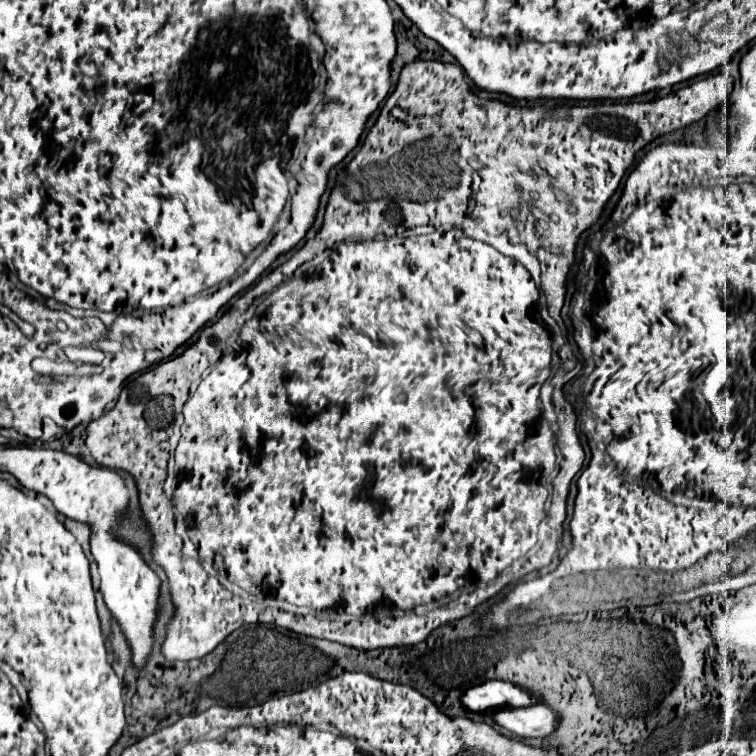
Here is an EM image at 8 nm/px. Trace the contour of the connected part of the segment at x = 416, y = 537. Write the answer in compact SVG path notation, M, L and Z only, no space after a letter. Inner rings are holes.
M430 60L430 62L412 62L412 64L406 64L406 66L404 66L404 68L402 68L402 74L400 74L400 78L398 78L398 86L396 86L396 90L394 90L394 92L392 92L392 94L390 94L390 96L388 96L388 100L386 100L386 102L384 102L384 108L382 108L382 112L380 112L380 116L378 116L378 120L376 120L376 124L374 124L374 128L372 128L372 130L370 130L370 132L368 132L368 136L366 136L366 140L364 140L364 144L362 144L362 148L360 148L360 152L358 152L358 154L356 154L356 156L354 156L354 160L352 160L352 162L350 162L350 164L348 164L348 166L346 166L346 168L344 168L344 170L342 170L342 172L340 172L340 174L338 174L338 178L336 178L336 182L338 182L338 184L336 184L336 186L334 186L334 190L332 190L332 194L330 194L330 200L328 200L328 206L326 206L326 214L324 214L324 226L322 226L322 230L320 230L320 234L316 234L316 238L314 238L314 240L308 240L308 242L306 242L306 244L304 244L304 246L302 246L302 248L300 248L300 250L296 250L296 252L294 252L294 256L292 256L292 258L290 258L290 260L288 260L288 262L284 262L284 264L282 264L282 266L280 266L280 268L276 268L276 270L274 270L274 272L270 272L270 274L268 274L268 280L270 280L270 290L268 290L268 292L270 292L270 294L268 294L268 296L266 296L266 298L264 298L264 300L262 300L262 302L260 302L260 304L258 304L258 306L256 306L256 310L254 310L254 316L252 316L252 318L250 318L250 320L248 320L248 322L244 322L244 314L246 314L246 312L244 312L244 308L234 308L234 310L232 310L232 312L228 312L228 314L226 314L226 316L224 316L224 318L220 318L220 320L218 320L218 322L216 322L216 324L212 324L212 326L208 326L208 328L204 328L204 330L202 330L202 334L200 334L200 338L198 338L198 340L196 340L196 342L194 342L194 344L192 344L192 346L190 346L190 348L188 348L188 350L186 350L186 352L184 352L184 354L182 354L182 356L178 356L178 358L174 358L174 360L168 360L168 362L162 362L162 364L158 364L158 366L156 366L156 368L152 368L152 370L148 370L148 372L144 372L144 374L140 374L140 376L136 376L136 378L132 378L132 380L130 380L130 382L128 382L128 384L126 384L126 386L124 386L124 388L122 388L122 394L120 394L120 402L118 402L118 404L116 404L116 406L114 406L114 410L110 410L110 412L108 412L108 414L106 414L106 416L102 416L102 418L98 418L98 420L94 420L94 422L90 422L90 424L88 424L88 428L86 428L86 432L88 432L88 438L86 438L86 446L88 446L88 448L90 448L90 454L92 454L92 456L94 456L94 460L96 460L96 462L98 462L98 464L100 464L100 466L104 466L104 468L110 468L110 470L120 470L120 468L124 468L124 470L126 470L126 472L130 472L130 474L132 474L132 476L134 476L134 480L136 480L136 486L138 486L138 492L140 492L140 506L142 506L142 512L144 512L144 518L146 518L146 522L147 522L147 526L148 526L148 531L149 531L149 533L150 533L150 535L151 535L151 541L152 541L152 543L151 543L151 553L152 553L152 559L153 559L153 560L158 560L158 562L160 562L160 564L162 564L162 566L164 566L164 568L166 568L166 570L168 570L168 578L170 578L170 588L172 588L172 598L174 598L174 604L176 604L176 616L174 616L174 622L172 622L172 624L170 624L170 628L168 628L168 638L166 638L166 642L164 642L164 646L162 646L162 654L164 654L164 656L166 656L166 658L168 658L168 660L194 660L194 658L202 658L202 656L206 656L206 654L208 654L208 652L212 652L212 650L214 650L214 648L216 648L216 646L218 646L218 644L220 644L220 642L222 642L222 640L224 640L224 638L226 638L226 636L228 636L228 634L232 634L232 632L234 632L234 630L238 630L238 628L240 628L240 626L242 626L242 624L258 624L258 622L272 622L272 624L275 624L275 625L277 625L277 626L279 626L279 627L282 627L282 628L288 628L288 630L292 630L292 632L298 632L298 634L306 634L306 636L314 636L314 638L324 638L324 640L332 640L332 642L340 642L340 644L348 644L348 646L354 646L354 648L364 648L364 650L368 650L368 648L394 648L394 646L414 646L414 644L418 644L418 642L422 642L422 640L426 640L426 638L428 638L428 634L430 634L430 632L432 632L432 630L436 630L436 628L438 628L438 626L444 626L444 624L448 624L448 622L454 622L454 620L460 620L460 618L464 618L464 616L470 616L470 614L472 614L472 612L474 612L474 608L476 608L476 606L478 606L478 604L482 604L482 602L486 602L486 600L490 600L490 598L494 598L494 596L498 596L498 594L500 594L500 592L502 592L502 590L504 590L504 588L506 588L506 586L508 586L508 584L510 584L510 582L512 582L512 580L518 580L518 578L520 578L520 576L524 576L524 574L528 574L528 572L534 572L534 571L539 571L539 570L540 570L540 568L543 568L543 567L545 567L545 566L546 566L546 564L550 564L550 560L552 560L552 556L554 556L554 554L556 554L556 552L558 552L558 544L560 544L560 538L562 538L562 532L564 532L564 526L562 526L562 524L564 524L564 520L566 520L566 498L568 498L568 490L570 490L570 482L572 482L572 478L574 478L574 476L576 476L576 472L578 472L578 470L580 470L580 468L582 468L582 462L584 462L584 450L582 450L582 444L580 444L580 440L578 440L578 434L577 434L577 431L576 431L576 420L577 420L577 419L576 419L576 415L575 415L575 413L574 413L574 409L573 409L573 406L572 406L572 404L571 404L571 403L570 403L570 402L569 402L569 401L568 401L568 400L567 400L567 399L566 399L566 398L565 398L565 396L564 396L564 393L563 393L563 392L562 392L562 391L561 391L561 392L556 392L556 391L554 391L554 386L553 386L553 385L552 385L552 384L551 384L551 379L552 379L552 377L550 377L550 376L552 376L552 354L554 354L554 350L558 350L558 349L559 349L559 348L560 348L560 347L561 347L561 346L563 346L563 345L564 345L564 344L565 344L565 343L566 343L566 338L565 338L565 332L564 332L564 330L563 330L563 329L562 329L562 328L561 328L561 327L559 327L559 326L558 326L558 324L557 324L557 323L556 323L556 321L554 321L554 320L562 320L562 318L560 318L560 308L562 308L562 304L564 304L564 296L566 296L566 284L568 284L568 274L570 274L570 268L572 268L572 266L574 266L574 260L576 260L576 254L574 254L574 252L572 252L572 250L576 250L576 244L578 244L578 238L580 238L580 234L582 234L582 232L584 232L584 230L588 230L588 228L590 228L590 226L592 226L592 224L594 224L594 222L598 222L598 218L600 218L600 214L602 214L602 210L604 210L604 206L606 206L606 202L608 202L608 200L610 200L610 196L612 196L612 194L614 194L614 192L616 192L616 190L618 190L618 186L620 186L620 180L622 180L622 176L624 176L624 172L626 172L626 170L628 170L628 168L630 168L630 166L632 166L632 162L634 162L634 152L638 152L638 150L642 150L642 148L644 148L644 146L646 146L646 144L650 144L650 142L652 142L652 140L656 140L656 138L660 138L660 136L664 136L664 134L670 134L670 132L674 132L674 130L678 130L678 128L684 128L684 126L690 126L690 124L694 124L694 122L698 122L698 120L700 120L700 118L704 118L704 116L706 116L706 114L708 114L708 112L710 112L710 110L712 110L712 108L716 108L716 106L718 106L718 104L720 104L720 102L724 102L724 100L728 100L728 96L730 96L730 92L732 92L732 84L734 84L734 80L732 80L732 76L728 76L728 74L722 74L722 72L720 72L720 74L712 74L712 76L706 76L706 78L700 78L700 80L696 80L696 82L694 82L694 84L688 84L688 86L684 86L684 88L680 88L680 90L678 90L678 92L674 92L674 94L670 94L670 96L666 96L666 98L660 98L660 100L654 100L654 102L626 102L626 104L600 104L600 106L574 106L574 108L568 108L568 106L560 106L560 112L546 112L546 110L544 110L544 108L542 108L542 106L536 106L536 108L518 108L518 106L506 106L506 104L502 104L502 102L498 102L498 100L482 100L482 98L476 98L476 96L474 96L474 94L470 94L470 92L466 92L466 80L464 80L464 74L462 74L462 70L460 70L460 68L458 68L458 66L456 66L456 64L442 64L442 62L436 62L436 60ZM479 230L484 230L484 232L488 232L488 234L501 234L501 235L499 235L499 236L494 236L494 237L497 237L497 239L498 239L498 238L499 238L499 243L497 243L497 244L498 244L498 245L497 245L497 246L498 246L498 250L499 250L499 251L500 251L500 252L501 252L501 253L503 253L503 254L504 254L504 255L507 255L507 256L510 256L510 257L514 257L514 259L515 259L515 260L517 260L517 261L518 261L518 262L520 262L520 263L521 263L521 264L522 264L522 265L523 265L523 266L506 266L506 256L502 256L502 254L500 254L500 252L498 252L498 250L496 250L496 248L492 248L492 246L488 246L488 244L486 244L486 242L480 242L480 240L479 240ZM540 266L542 266L542 284L540 284L540 290L542 290L542 292L544 292L544 294L543 294L543 293L541 293L541 294L540 294L540 292L538 292L538 290L536 290L536 284L534 284L534 280L532 280L532 278L541 278L541 269L540 269ZM212 332L214 332L214 334L218 334L218 338L216 338L216 340L218 340L218 344L220 344L220 340L222 340L222 336L230 336L230 340L232 340L232 336L234 336L234 334L236 334L236 332L238 332L238 334L236 334L236 342L234 342L234 346L230 346L230 348L228 348L228 342L226 342L226 340L222 340L222 342L224 342L224 344L220 344L220 346L218 346L218 344L212 344L212 338L214 338L214 334L212 334ZM212 364L216 364L216 366L214 366L214 368L212 368L212 370L210 370L210 374L208 374L208 376L206 376L206 378L204 378L204 380L202 380L202 382L200 382L200 376L204 376L204 372L206 372L206 370L208 370L208 368L210 368L210 366L212 366ZM194 382L198 382L198 388L196 388L196 390L194 390L194 394L190 394L190 396L188 396L188 392L190 392L190 388L192 388L192 384L194 384ZM158 396L170 396L170 398L172 398L172 410L164 410L164 408L160 408L160 404L156 404L156 400L154 400L154 398L158 398ZM178 400L180 400L180 402L184 402L184 406L182 406L182 416L184 416L184 436L188 436L188 440L196 440L196 444L200 444L200 452L208 452L208 456L212 456L212 460L184 460L184 446L178 446L178 448L176 448L176 452L174 452L174 457L170 457L170 436L172 436L172 420L176 420L176 418L174 418L174 416L176 416L176 408L180 408L180 404L178 404ZM558 427L559 427L559 430L558 430L558 433L557 433L557 437L558 437L558 441L557 441L557 445L558 445L558 446L559 446L559 447L560 447L560 450L562 450L562 454L561 454L561 452L560 452L560 450L558 450L558 449L556 449L556 454L554 454L554 446L556 446L556 438L554 438L554 432L557 432L557 429L558 429ZM556 455L557 455L557 463L560 463L560 462L561 462L561 460L562 460L562 458L563 458L563 456L564 456L564 462L562 462L562 470L560 470L560 474L558 474L558 476L556 476L556 480L554 480L554 494L552 494L552 508L550 508L550 526L547 526L547 520L548 520L548 518L546 518L546 519L545 519L545 520L544 520L544 516L546 516L546 514L544 514L544 502L546 502L546 498L548 498L548 490L546 490L546 486L544 486L544 482L546 482L546 480L548 480L548 476L550 476L550 472L552 472L552 470L554 470L554 464L556 464ZM542 526L543 526L543 528L544 528L544 529L545 529L545 528L546 528L546 527L550 527L550 534L544 534L544 531L542 531L542 530L541 530L541 527L542 527ZM532 546L534 546L534 548L538 548L538 549L537 549L537 550L536 550L536 552L534 552L534 553L533 553L533 554L529 554L529 557L528 557L528 560L527 560L527 561L526 561L526 563L525 563L525 564L524 564L524 565L527 565L527 566L524 566L524 568L522 568L522 574L514 574L514 576L498 576L498 574L500 574L500 572L502 572L502 570L506 570L506 568L508 568L508 566L510 566L510 564L512 564L512 562L514 562L514 560L518 560L518 558L520 558L520 556L524 556L524 554L526 554L526 552L528 552L528 550L530 550L530 548L532 548ZM436 602L438 602L438 604L440 604L440 602L442 602L442 610L444 610L444 614L440 614L440 612L442 612L442 610L440 610L440 608L434 608L434 610L432 610L432 612L430 612L430 614L426 614L426 616L418 616L418 614L410 614L410 612L414 612L414 608L416 608L416 606L426 606L426 604L436 604ZM394 610L396 610L396 612L406 612L406 620L394 620L394 616L392 616L392 614L394 614ZM338 614L350 614L350 616L356 616L356 618L370 618L370 616L374 616L374 618L378 618L378 620L340 620L340 618L336 618L336 616L338 616Z

